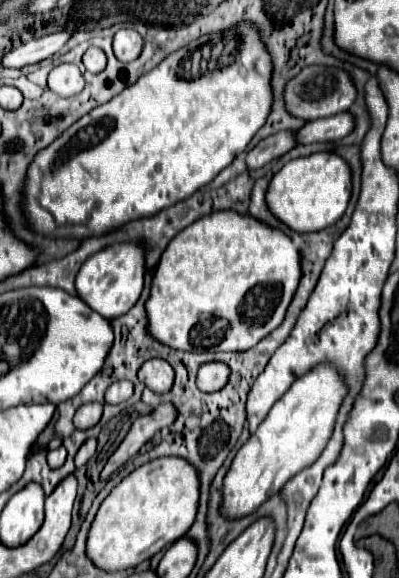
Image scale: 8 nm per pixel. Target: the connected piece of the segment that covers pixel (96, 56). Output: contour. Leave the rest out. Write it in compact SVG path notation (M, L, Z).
M92 47L92 49L88 49L88 51L84 53L82 61L84 61L84 67L86 67L90 73L100 73L100 71L104 71L104 67L106 67L106 53L104 53L102 49L98 49L98 47Z

